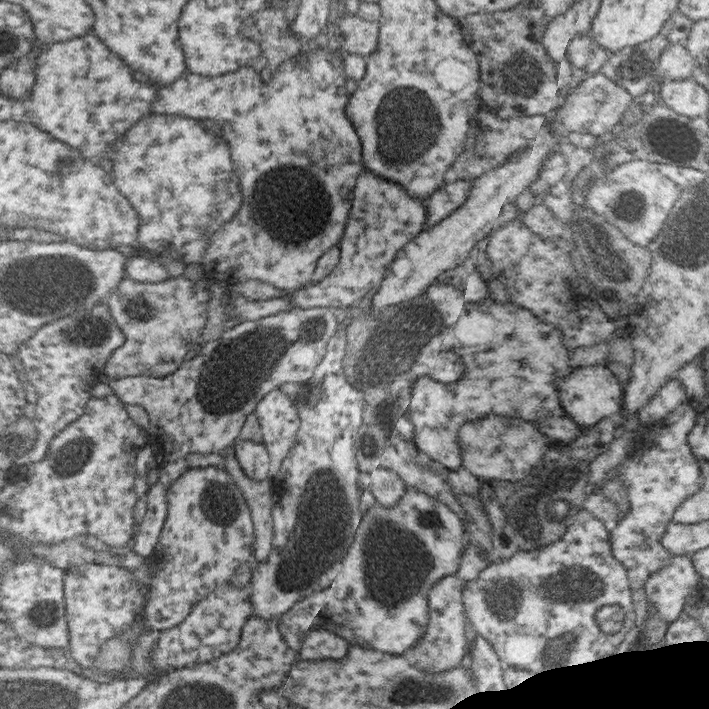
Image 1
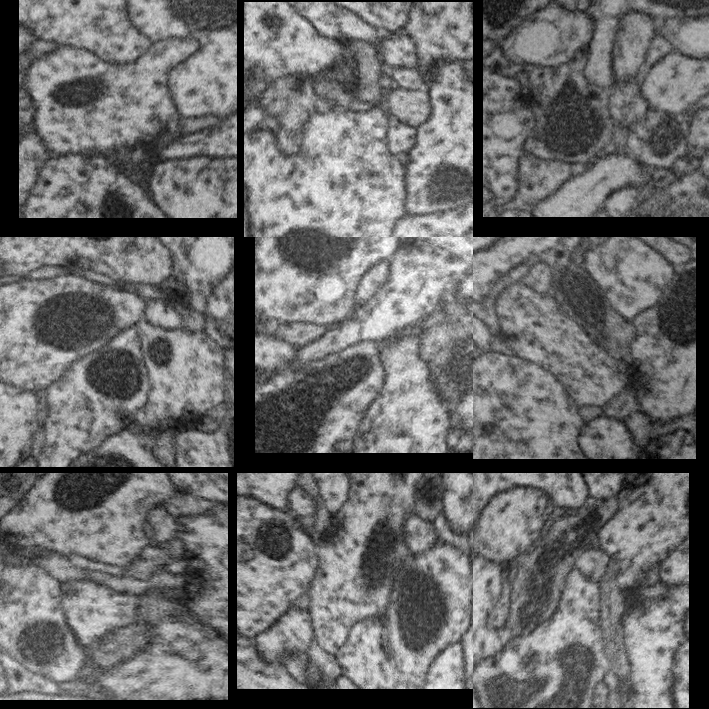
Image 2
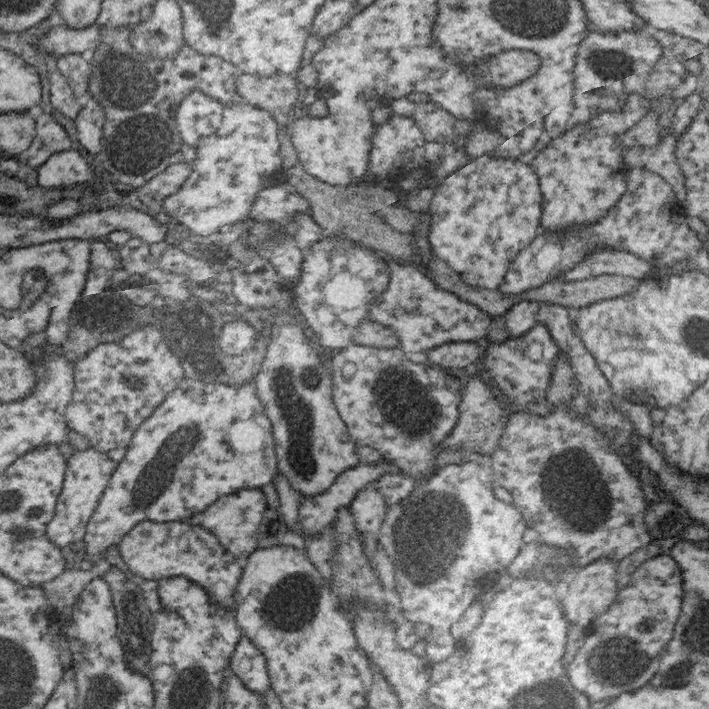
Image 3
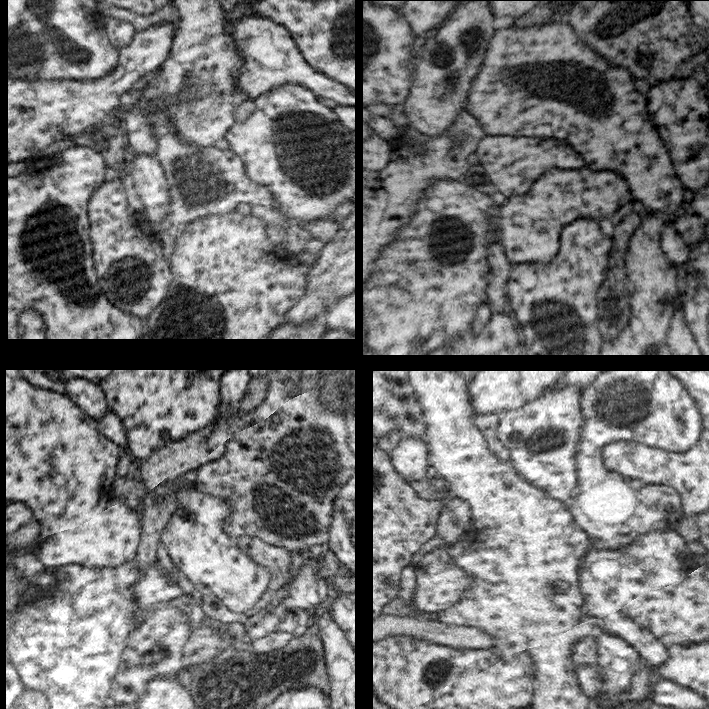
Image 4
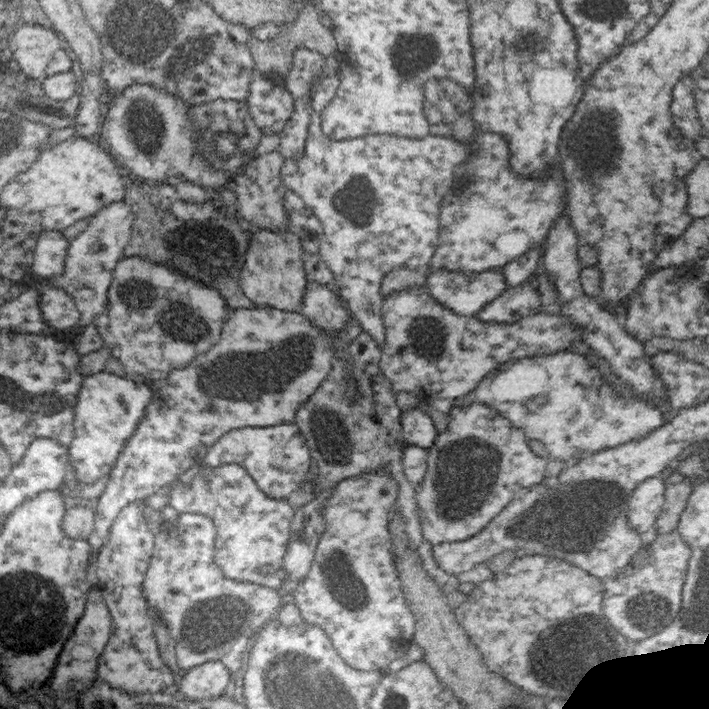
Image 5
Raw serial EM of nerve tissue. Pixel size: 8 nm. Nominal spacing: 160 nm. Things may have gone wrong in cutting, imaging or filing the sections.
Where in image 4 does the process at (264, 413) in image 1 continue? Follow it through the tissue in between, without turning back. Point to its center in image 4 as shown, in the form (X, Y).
(373, 153)

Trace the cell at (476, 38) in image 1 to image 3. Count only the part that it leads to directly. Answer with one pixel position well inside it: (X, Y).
(141, 97)

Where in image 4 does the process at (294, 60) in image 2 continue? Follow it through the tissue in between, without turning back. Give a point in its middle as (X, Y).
(645, 403)

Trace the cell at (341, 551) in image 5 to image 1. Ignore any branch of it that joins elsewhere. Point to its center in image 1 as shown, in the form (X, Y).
(377, 602)

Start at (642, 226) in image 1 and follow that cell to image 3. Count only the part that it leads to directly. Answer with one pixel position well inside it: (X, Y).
(65, 263)

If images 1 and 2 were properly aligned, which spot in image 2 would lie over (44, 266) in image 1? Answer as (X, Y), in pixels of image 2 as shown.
(82, 302)

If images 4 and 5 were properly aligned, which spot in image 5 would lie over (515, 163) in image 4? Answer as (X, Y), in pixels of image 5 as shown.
(277, 467)

